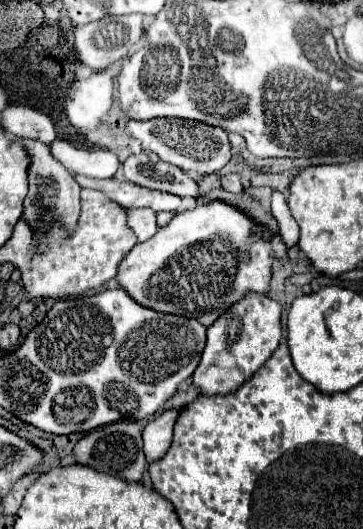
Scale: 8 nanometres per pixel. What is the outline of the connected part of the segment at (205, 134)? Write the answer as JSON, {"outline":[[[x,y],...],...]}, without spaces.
{"outline":[[[152,119],[152,121],[128,121],[128,131],[136,137],[144,151],[156,153],[162,161],[172,163],[180,169],[194,171],[198,175],[214,173],[230,161],[230,141],[228,133],[220,127],[212,127],[190,119]]]}

